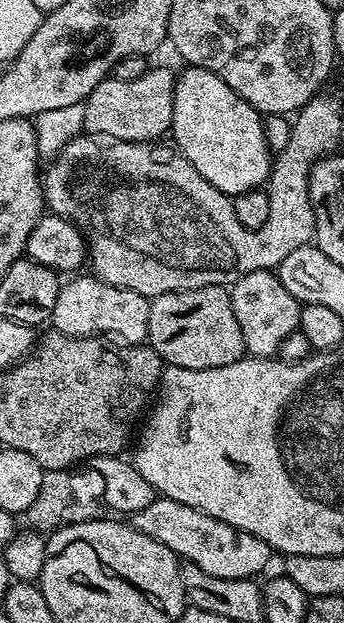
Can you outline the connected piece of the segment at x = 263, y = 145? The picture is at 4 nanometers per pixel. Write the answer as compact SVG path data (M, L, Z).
M192 65L183 70L174 82L172 141L178 152L184 154L188 163L192 163L216 191L231 199L249 189L263 188L270 180L272 168L263 114L205 67Z

